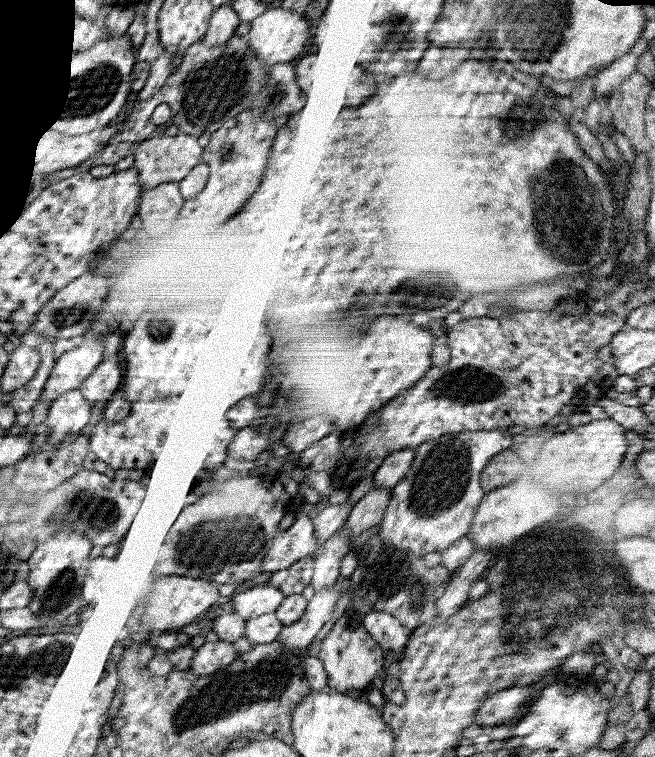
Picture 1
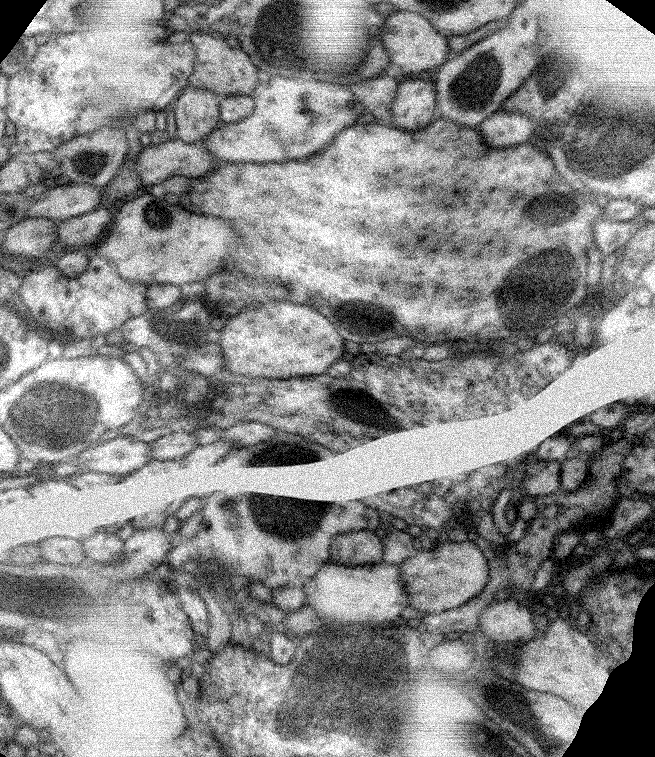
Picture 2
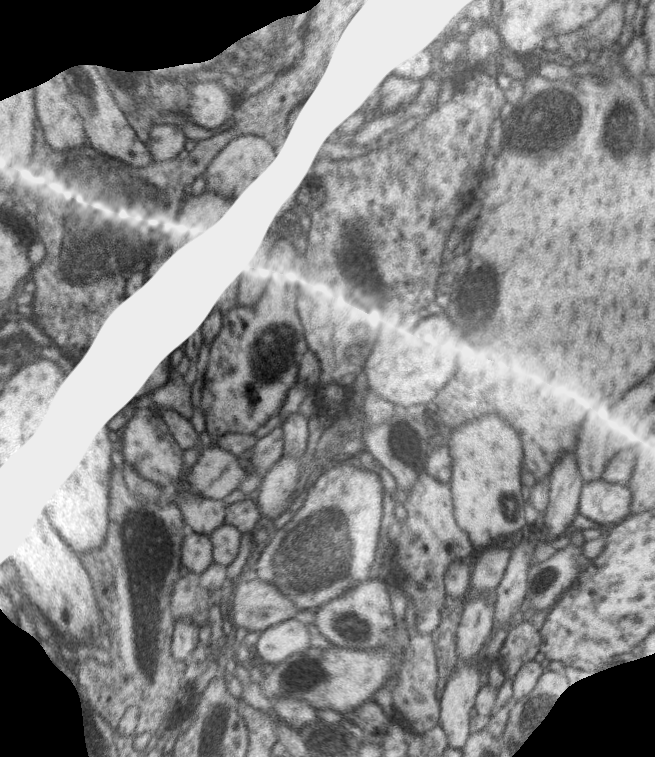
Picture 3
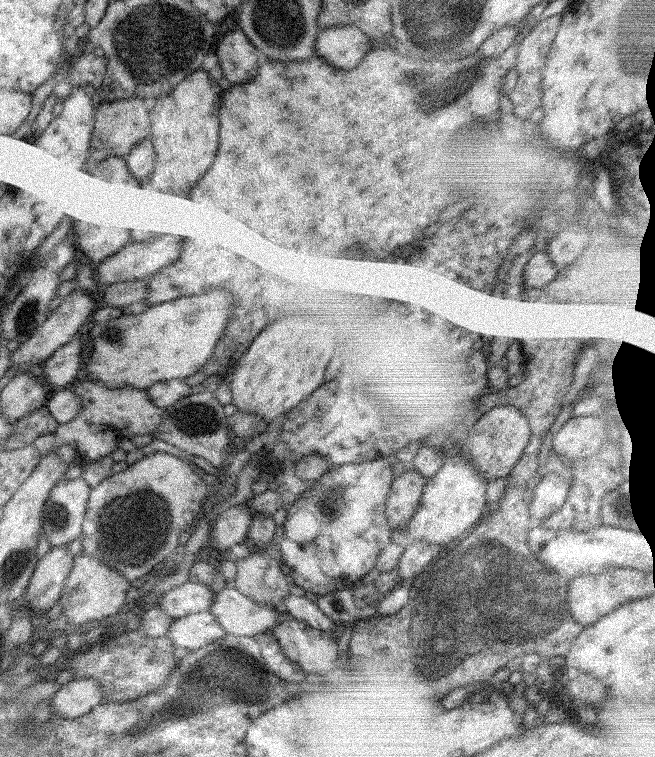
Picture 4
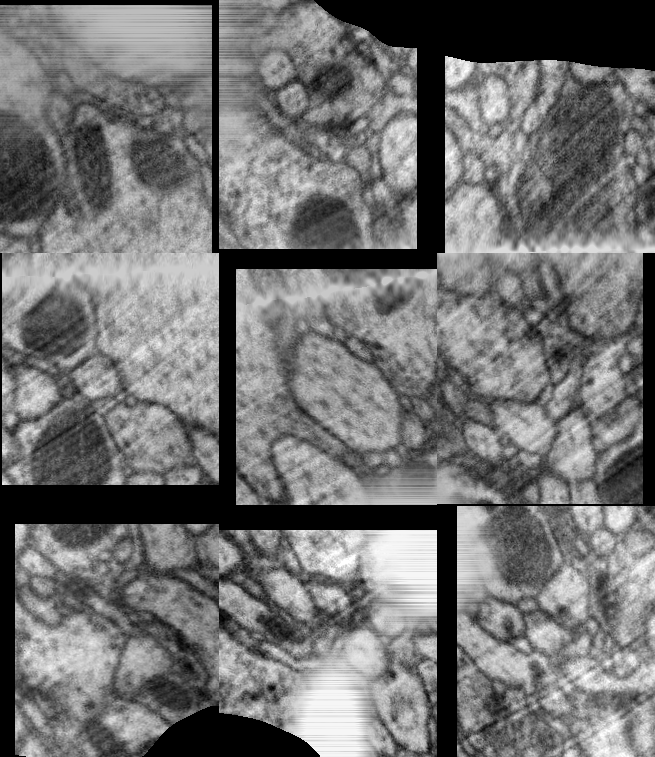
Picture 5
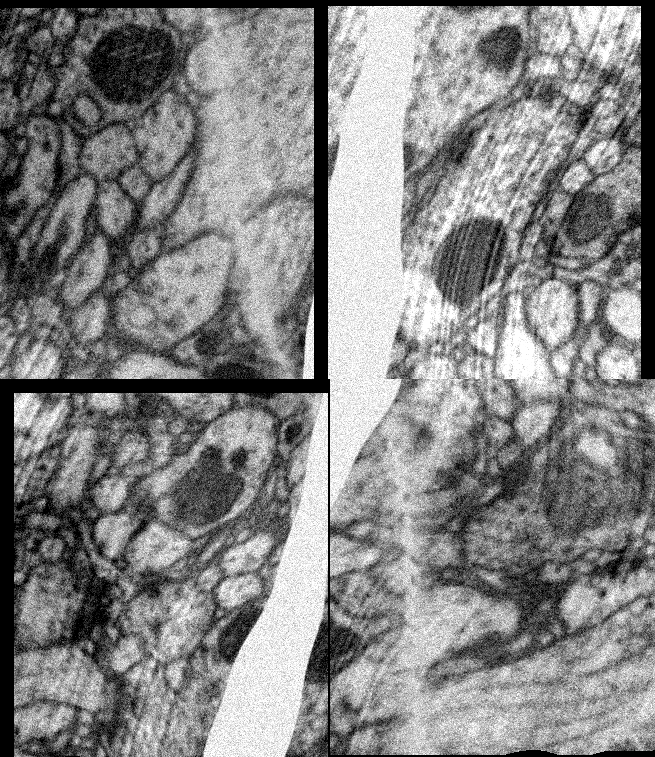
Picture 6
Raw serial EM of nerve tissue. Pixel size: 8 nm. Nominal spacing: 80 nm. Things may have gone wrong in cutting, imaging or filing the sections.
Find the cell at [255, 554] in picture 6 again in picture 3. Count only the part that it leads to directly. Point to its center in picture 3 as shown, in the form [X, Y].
[225, 540]

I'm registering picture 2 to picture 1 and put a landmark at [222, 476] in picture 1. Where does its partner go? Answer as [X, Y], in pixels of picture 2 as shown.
[100, 349]

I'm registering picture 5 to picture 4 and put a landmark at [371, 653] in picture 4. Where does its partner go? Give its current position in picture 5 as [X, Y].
[602, 315]

